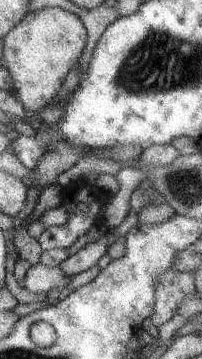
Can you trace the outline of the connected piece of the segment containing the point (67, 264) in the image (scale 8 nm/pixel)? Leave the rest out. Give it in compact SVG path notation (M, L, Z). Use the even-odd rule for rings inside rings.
M106 229L96 241L89 241L84 247L81 247L76 253L68 256L61 261L58 267L67 275L71 276L96 265L96 262L105 254L109 245L110 229Z

